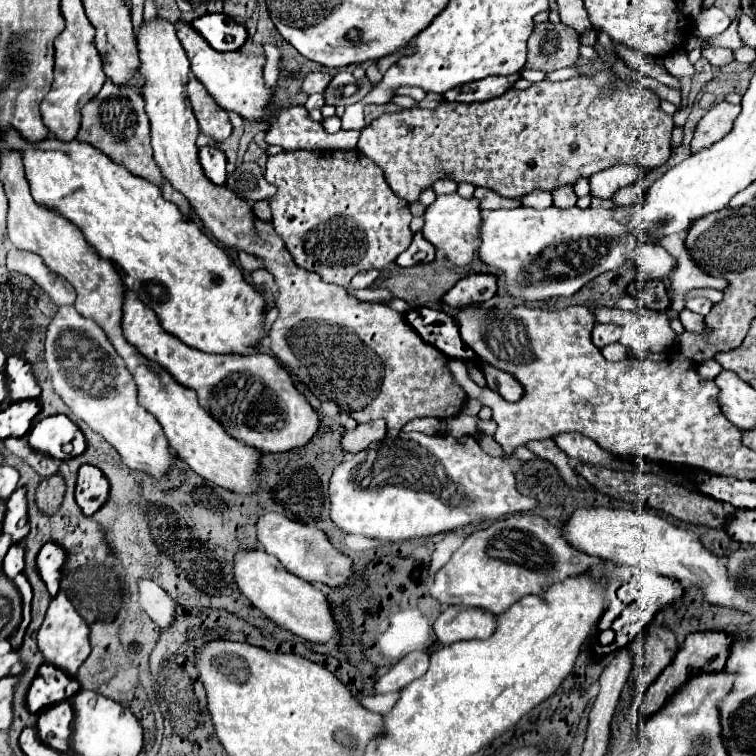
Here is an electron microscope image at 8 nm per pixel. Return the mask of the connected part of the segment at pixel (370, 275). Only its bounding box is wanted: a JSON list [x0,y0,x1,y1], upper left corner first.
[350,271,378,289]

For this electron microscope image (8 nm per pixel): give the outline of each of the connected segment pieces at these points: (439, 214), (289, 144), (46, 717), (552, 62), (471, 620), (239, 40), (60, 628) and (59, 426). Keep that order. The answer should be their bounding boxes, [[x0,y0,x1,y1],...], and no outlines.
[[422,193,480,265],[266,107,360,151],[36,701,72,755],[524,23,580,72],[434,605,494,645],[192,13,248,51],[36,593,90,675],[28,415,86,459]]

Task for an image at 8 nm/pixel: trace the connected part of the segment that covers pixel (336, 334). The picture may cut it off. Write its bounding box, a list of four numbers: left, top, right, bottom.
[138,19,466,429]

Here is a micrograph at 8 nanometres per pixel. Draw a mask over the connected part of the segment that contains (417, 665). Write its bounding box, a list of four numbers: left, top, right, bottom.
[374,651,428,695]

